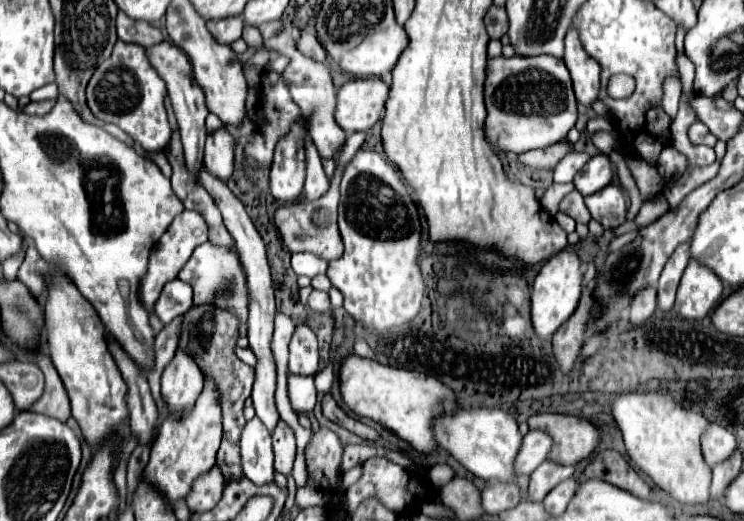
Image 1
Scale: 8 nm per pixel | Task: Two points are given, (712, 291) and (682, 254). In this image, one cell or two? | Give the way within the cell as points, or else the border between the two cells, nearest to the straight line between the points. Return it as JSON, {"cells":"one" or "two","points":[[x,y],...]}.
{"cells":"two","points":[[672,313],[676,293],[680,284],[680,279],[682,278],[682,275],[684,274],[684,271],[686,270],[688,263],[691,261],[691,258]]}

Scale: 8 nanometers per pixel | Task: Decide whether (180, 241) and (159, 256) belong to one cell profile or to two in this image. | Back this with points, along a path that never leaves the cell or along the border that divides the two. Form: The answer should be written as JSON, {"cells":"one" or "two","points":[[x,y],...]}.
{"cells":"one","points":[[173,251]]}

